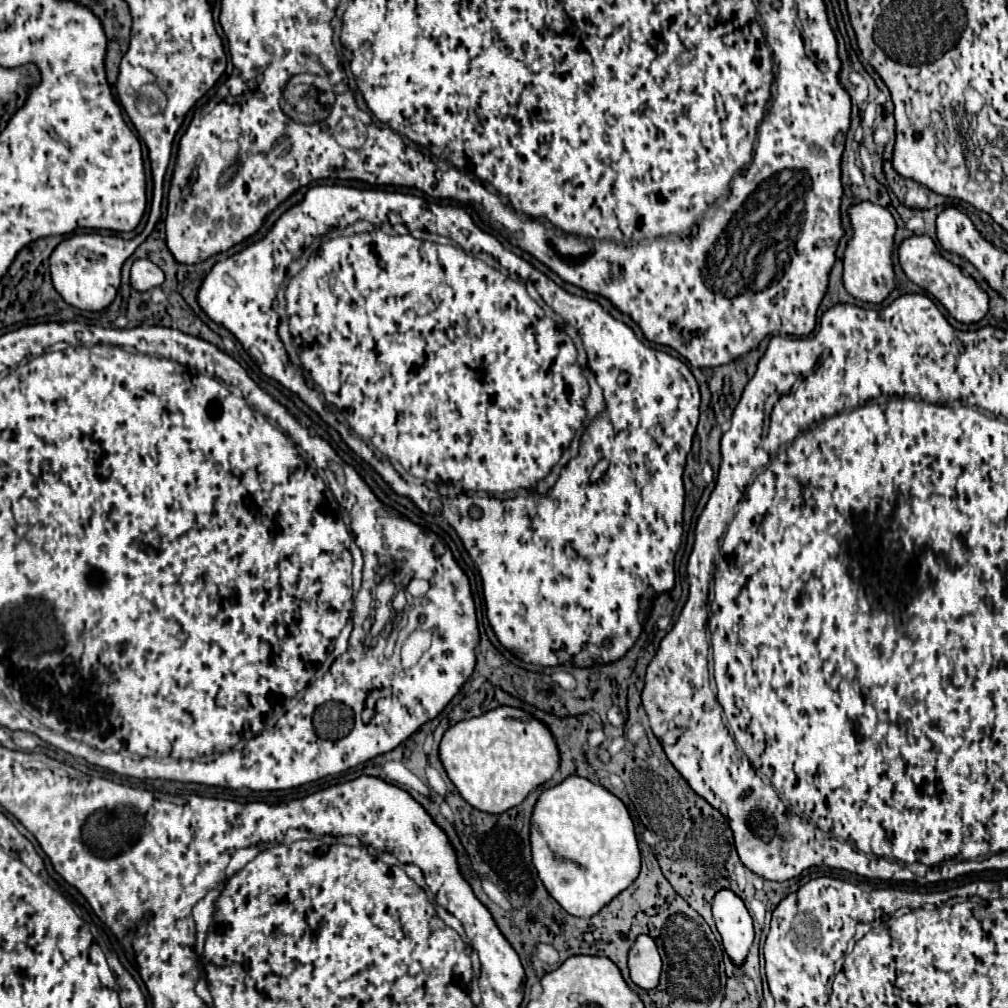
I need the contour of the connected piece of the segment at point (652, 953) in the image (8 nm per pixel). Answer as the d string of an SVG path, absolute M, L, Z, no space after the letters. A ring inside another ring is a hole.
M638 935L628 957L630 977L642 989L654 989L662 971L662 957L658 953L658 945L650 935Z

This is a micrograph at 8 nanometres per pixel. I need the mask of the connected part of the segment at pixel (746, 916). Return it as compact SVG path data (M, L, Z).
M720 889L712 899L712 911L726 953L734 963L742 963L754 941L752 917L744 901L732 889Z

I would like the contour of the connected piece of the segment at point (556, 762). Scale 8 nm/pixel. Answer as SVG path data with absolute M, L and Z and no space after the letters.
M508 705L496 707L488 713L472 717L468 721L460 721L454 727L450 727L440 743L440 759L448 777L458 787L460 795L472 807L486 813L504 813L520 805L530 791L550 781L560 767L560 751L550 727L536 719L532 713Z

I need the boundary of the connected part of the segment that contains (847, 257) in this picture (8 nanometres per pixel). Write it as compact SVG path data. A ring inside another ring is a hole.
M870 201L858 203L848 209L850 223L854 229L854 235L846 247L844 253L844 287L846 291L864 301L864 303L882 303L894 289L894 263L892 263L892 249L894 249L894 233L896 233L896 221L892 213L882 207L874 205Z

